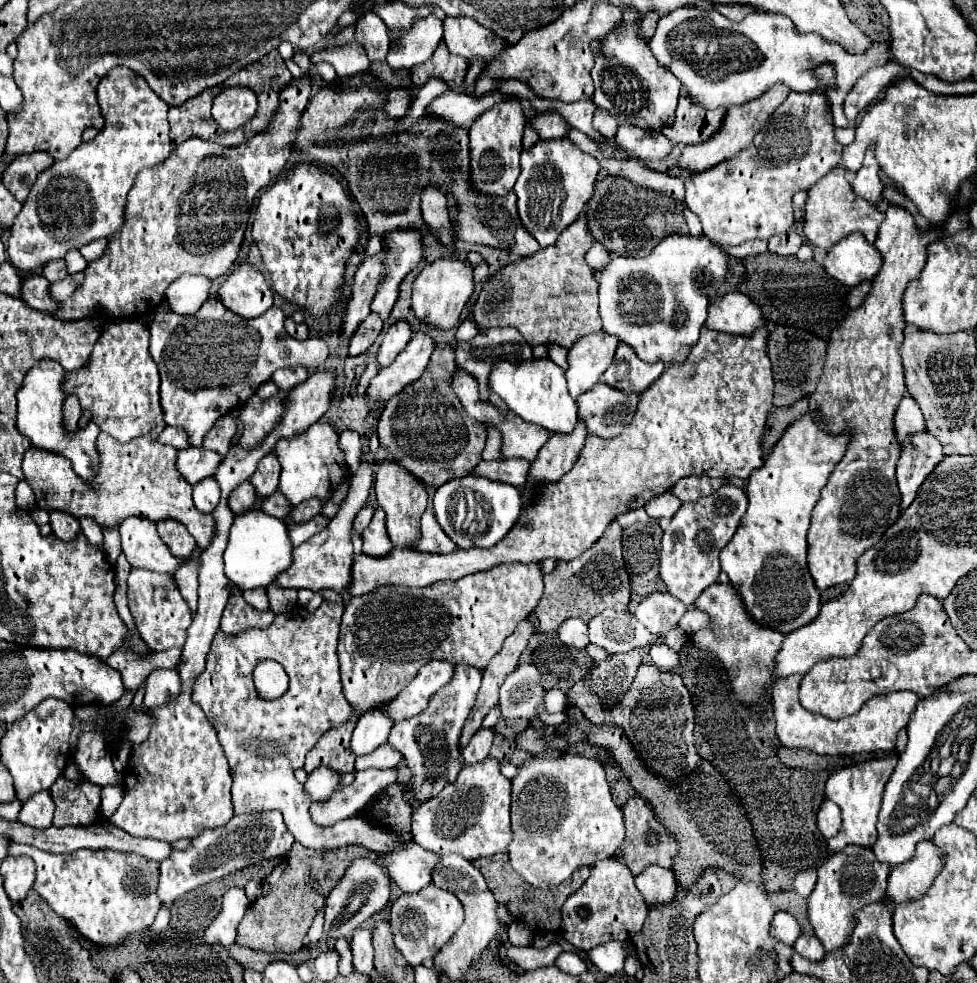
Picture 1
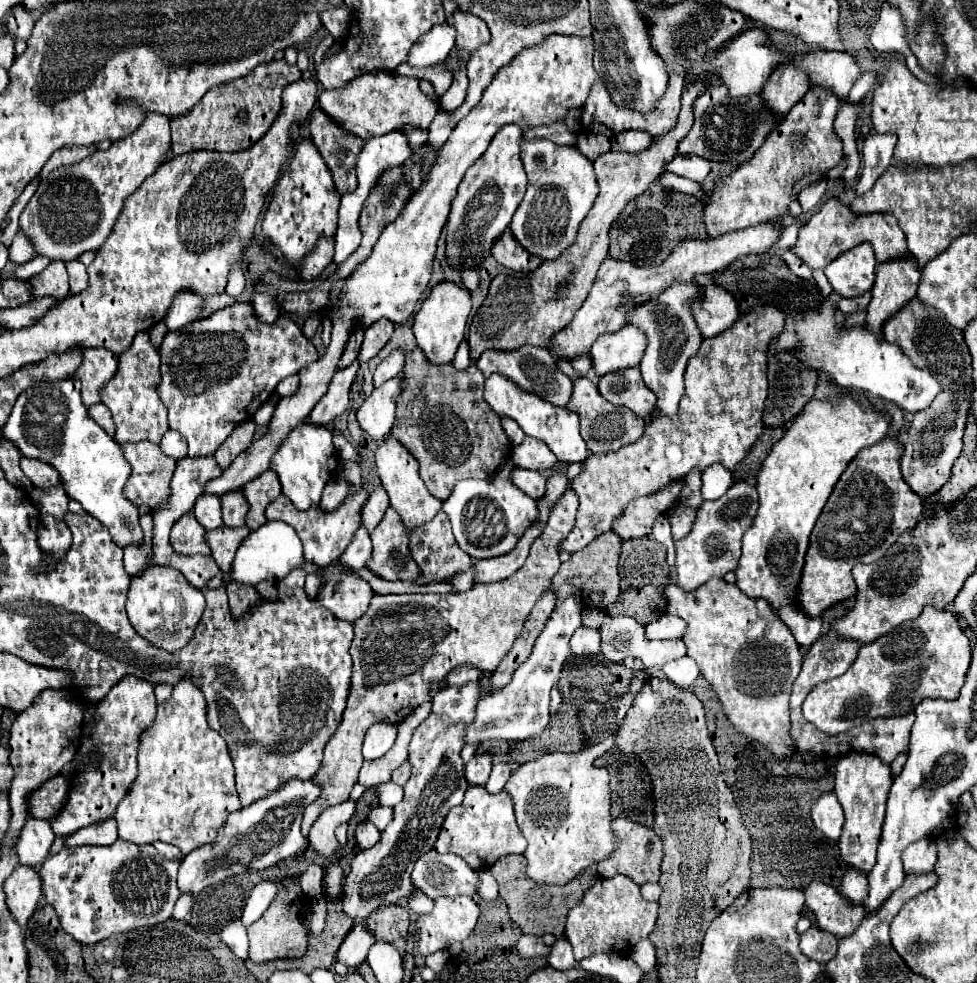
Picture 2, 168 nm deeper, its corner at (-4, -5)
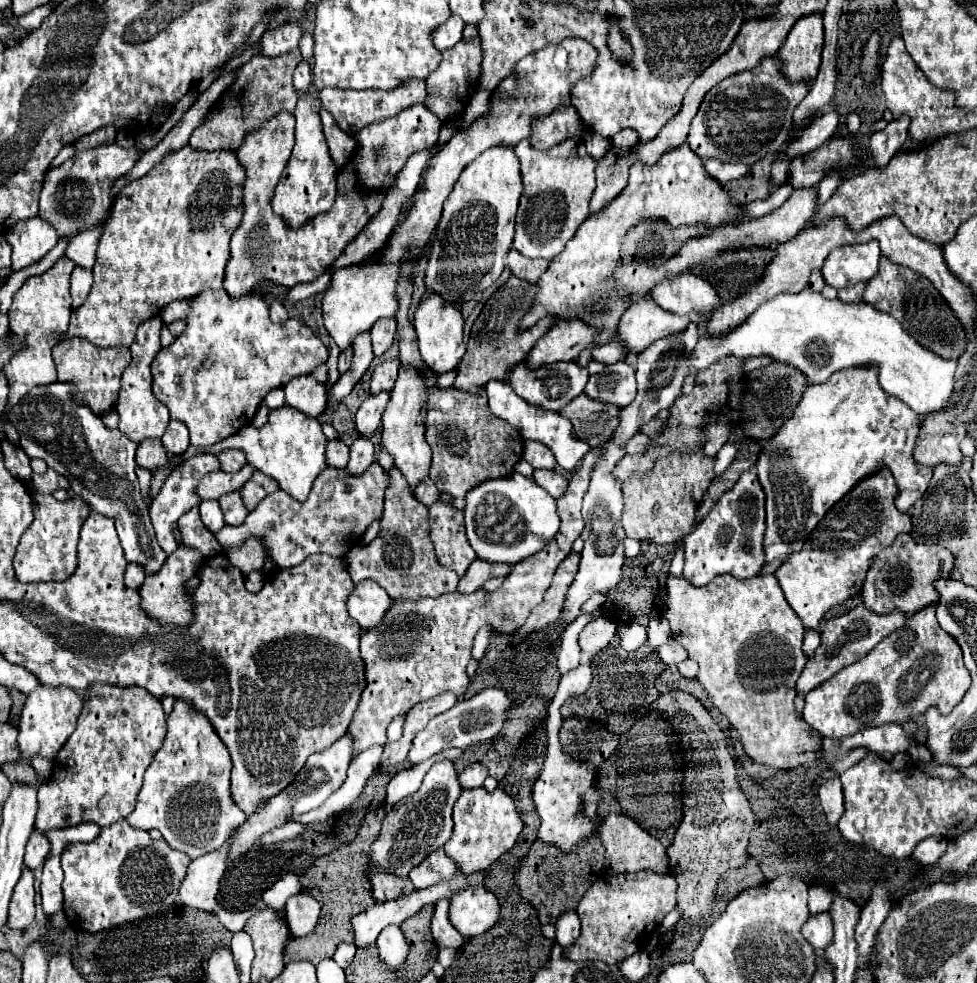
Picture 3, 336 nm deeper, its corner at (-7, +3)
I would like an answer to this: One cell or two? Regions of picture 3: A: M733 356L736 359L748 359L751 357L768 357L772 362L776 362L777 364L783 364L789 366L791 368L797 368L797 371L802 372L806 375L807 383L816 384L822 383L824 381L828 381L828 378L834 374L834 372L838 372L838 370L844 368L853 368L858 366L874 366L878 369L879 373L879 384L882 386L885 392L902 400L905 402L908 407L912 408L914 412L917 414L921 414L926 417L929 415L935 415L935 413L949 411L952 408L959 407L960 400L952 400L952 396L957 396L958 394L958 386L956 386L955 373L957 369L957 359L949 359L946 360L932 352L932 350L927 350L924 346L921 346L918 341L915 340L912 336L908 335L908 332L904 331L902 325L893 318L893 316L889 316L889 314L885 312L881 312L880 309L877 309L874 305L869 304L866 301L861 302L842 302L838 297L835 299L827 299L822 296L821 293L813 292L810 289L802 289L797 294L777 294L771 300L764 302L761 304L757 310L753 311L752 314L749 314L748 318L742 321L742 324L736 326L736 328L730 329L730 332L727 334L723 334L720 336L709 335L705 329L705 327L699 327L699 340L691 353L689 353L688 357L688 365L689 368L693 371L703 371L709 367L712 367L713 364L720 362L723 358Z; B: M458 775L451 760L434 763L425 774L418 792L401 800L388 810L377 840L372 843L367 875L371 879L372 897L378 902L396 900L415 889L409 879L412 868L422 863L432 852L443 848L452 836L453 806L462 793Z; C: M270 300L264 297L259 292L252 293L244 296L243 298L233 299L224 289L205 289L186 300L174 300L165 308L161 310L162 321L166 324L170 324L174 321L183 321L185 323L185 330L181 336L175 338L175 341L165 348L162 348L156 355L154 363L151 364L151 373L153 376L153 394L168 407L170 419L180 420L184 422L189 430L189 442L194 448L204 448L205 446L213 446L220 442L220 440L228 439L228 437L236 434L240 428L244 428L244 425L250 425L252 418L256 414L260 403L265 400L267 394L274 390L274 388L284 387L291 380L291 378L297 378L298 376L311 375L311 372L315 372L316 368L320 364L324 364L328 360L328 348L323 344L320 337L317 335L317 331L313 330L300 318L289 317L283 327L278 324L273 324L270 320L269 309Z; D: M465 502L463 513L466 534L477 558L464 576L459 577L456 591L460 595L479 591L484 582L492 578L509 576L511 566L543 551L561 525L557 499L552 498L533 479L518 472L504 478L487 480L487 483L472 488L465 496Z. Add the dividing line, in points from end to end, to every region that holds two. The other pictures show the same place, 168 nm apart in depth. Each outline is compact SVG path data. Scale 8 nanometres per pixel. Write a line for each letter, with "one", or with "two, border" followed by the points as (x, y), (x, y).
A: one
B: two, border (370, 875), (376, 867), (408, 879)
C: one
D: two, border (477, 558), (479, 557), (492, 563), (504, 563), (510, 567)

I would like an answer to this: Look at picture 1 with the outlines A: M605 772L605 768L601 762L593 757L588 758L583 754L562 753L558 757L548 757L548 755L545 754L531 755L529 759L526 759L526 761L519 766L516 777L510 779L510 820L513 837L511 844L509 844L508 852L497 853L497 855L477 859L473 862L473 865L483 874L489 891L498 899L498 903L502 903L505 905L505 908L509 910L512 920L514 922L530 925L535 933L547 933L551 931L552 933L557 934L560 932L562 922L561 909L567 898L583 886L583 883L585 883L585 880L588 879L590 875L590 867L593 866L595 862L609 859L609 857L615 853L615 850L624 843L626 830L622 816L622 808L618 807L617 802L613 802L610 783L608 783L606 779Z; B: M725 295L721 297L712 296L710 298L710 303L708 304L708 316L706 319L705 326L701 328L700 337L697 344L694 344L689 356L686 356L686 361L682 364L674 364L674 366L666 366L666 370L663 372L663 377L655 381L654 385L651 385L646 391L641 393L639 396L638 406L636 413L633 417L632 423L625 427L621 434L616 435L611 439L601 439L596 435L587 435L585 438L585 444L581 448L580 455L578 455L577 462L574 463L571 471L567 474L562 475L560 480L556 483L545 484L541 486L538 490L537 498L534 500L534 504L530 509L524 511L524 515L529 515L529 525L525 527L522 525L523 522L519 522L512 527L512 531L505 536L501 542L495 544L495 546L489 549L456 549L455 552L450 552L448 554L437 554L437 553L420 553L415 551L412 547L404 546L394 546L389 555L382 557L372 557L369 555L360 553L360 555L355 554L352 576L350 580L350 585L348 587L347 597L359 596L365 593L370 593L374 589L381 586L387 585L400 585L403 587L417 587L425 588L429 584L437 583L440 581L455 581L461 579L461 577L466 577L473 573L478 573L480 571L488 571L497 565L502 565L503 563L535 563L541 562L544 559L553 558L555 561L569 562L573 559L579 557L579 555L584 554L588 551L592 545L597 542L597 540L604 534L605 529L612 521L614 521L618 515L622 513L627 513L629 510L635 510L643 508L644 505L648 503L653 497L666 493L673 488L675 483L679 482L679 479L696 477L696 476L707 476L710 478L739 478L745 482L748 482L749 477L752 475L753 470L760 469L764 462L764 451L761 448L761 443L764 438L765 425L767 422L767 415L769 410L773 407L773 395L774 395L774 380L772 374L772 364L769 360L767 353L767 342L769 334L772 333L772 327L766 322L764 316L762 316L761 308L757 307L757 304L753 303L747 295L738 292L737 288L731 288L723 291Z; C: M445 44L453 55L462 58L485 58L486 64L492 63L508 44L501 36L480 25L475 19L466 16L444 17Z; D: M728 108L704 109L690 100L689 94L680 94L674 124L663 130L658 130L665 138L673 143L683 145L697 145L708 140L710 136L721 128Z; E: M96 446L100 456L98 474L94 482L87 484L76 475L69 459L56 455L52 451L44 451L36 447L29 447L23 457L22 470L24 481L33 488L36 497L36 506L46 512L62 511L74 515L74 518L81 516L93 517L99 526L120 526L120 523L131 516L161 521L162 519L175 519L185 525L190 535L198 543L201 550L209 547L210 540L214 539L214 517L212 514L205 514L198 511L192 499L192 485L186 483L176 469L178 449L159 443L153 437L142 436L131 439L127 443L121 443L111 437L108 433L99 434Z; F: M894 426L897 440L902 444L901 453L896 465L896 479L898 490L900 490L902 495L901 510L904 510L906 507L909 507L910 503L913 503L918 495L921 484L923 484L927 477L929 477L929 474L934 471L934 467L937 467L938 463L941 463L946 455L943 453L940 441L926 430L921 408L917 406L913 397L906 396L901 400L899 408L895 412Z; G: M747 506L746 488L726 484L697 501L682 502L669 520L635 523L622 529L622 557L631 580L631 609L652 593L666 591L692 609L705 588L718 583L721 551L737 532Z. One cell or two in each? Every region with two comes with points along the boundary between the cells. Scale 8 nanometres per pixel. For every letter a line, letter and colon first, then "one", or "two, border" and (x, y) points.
A: two, border (508, 852), (512, 868), (524, 880), (541, 889), (562, 882), (581, 866), (589, 868)
B: two, border (766, 323), (751, 334), (712, 330), (705, 326)
C: one
D: one
E: one
F: two, border (926, 430), (911, 434), (902, 444)
G: two, border (661, 521), (662, 537), (657, 556), (657, 565), (660, 578), (667, 590)

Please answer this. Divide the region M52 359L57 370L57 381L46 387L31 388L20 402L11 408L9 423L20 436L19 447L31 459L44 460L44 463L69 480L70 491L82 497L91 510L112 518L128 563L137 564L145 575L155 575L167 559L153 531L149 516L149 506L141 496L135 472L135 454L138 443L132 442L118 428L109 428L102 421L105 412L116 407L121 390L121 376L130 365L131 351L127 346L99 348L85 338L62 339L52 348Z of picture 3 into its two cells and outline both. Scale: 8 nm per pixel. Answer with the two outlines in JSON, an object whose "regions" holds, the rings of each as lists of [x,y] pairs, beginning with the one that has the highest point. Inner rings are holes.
{"regions":[[[[85,338],[62,339],[52,348],[52,359],[57,370],[57,381],[69,383],[72,398],[77,404],[89,408],[96,416],[116,407],[121,390],[121,376],[130,365],[131,351],[127,346],[99,348]]],[[[56,381],[46,387],[31,388],[20,402],[11,408],[9,423],[16,428],[20,436],[19,447],[31,459],[44,460],[44,463],[62,474],[69,480],[70,491],[82,497],[91,506],[91,510],[112,518],[117,534],[128,563],[137,564],[145,575],[155,575],[167,559],[166,552],[160,547],[153,531],[152,521],[149,516],[149,506],[141,496],[138,478],[135,472],[135,454],[138,443],[132,442],[118,428],[109,428],[102,418],[96,416],[89,408],[77,404],[71,395],[69,383]]]]}

